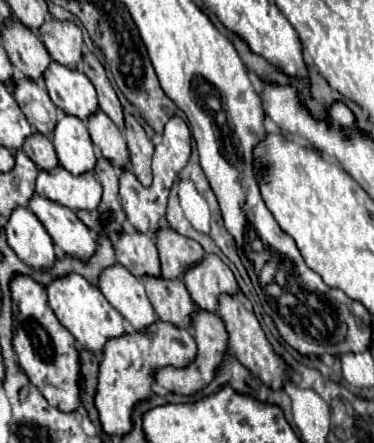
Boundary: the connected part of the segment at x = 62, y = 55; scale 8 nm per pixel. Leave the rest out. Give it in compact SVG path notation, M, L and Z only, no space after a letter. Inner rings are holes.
M49 19L39 27L37 33L55 61L59 61L61 65L71 65L73 69L79 67L83 55L83 37L81 29L73 21Z

